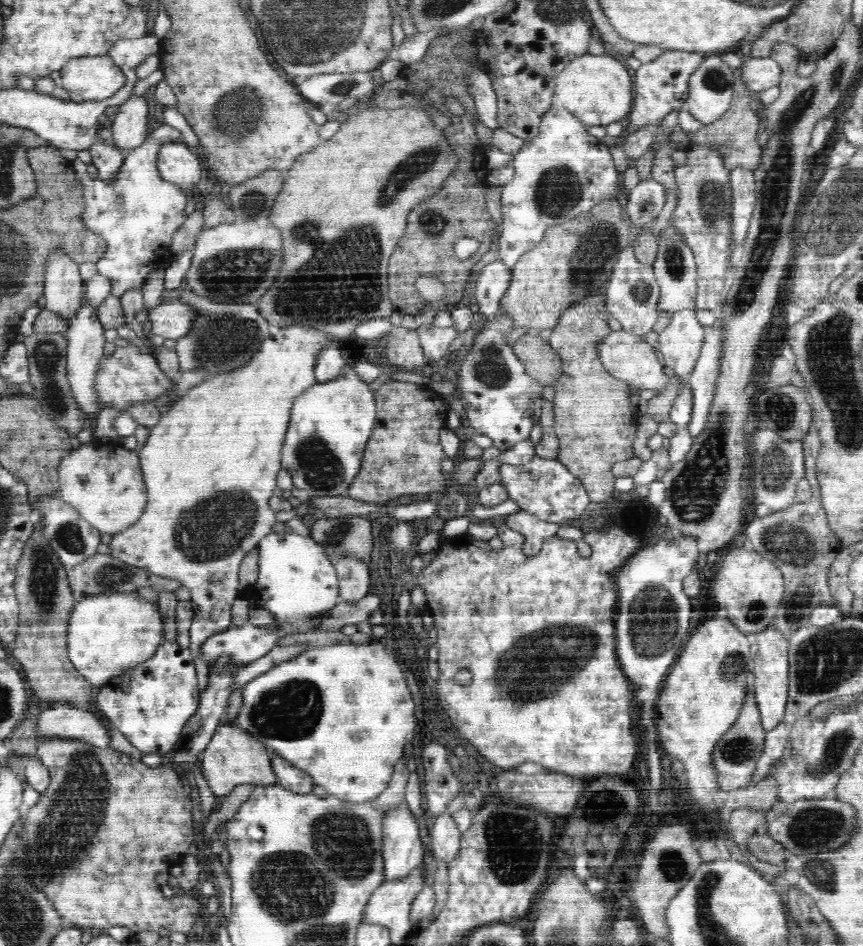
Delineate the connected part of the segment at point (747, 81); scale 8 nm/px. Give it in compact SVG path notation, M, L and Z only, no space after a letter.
M770 56L750 58L741 64L742 83L752 93L777 86L781 82L780 76L780 67Z

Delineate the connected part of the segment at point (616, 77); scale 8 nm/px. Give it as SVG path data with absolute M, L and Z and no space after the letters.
M608 51L602 55L583 54L555 76L552 106L564 108L587 127L625 122L633 107L632 76L625 63Z

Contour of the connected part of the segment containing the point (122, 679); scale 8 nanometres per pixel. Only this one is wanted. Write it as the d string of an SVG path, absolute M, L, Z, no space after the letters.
M177 642L160 644L146 662L133 671L115 676L94 693L96 709L112 722L142 754L170 753L187 720L196 712L200 699L198 674L194 667L192 649L181 648Z

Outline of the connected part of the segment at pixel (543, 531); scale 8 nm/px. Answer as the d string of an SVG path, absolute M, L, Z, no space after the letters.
M520 510L509 514L505 525L525 536L523 550L528 556L538 554L542 549L544 538L557 536L556 531L560 527L560 523L544 522L534 514Z

